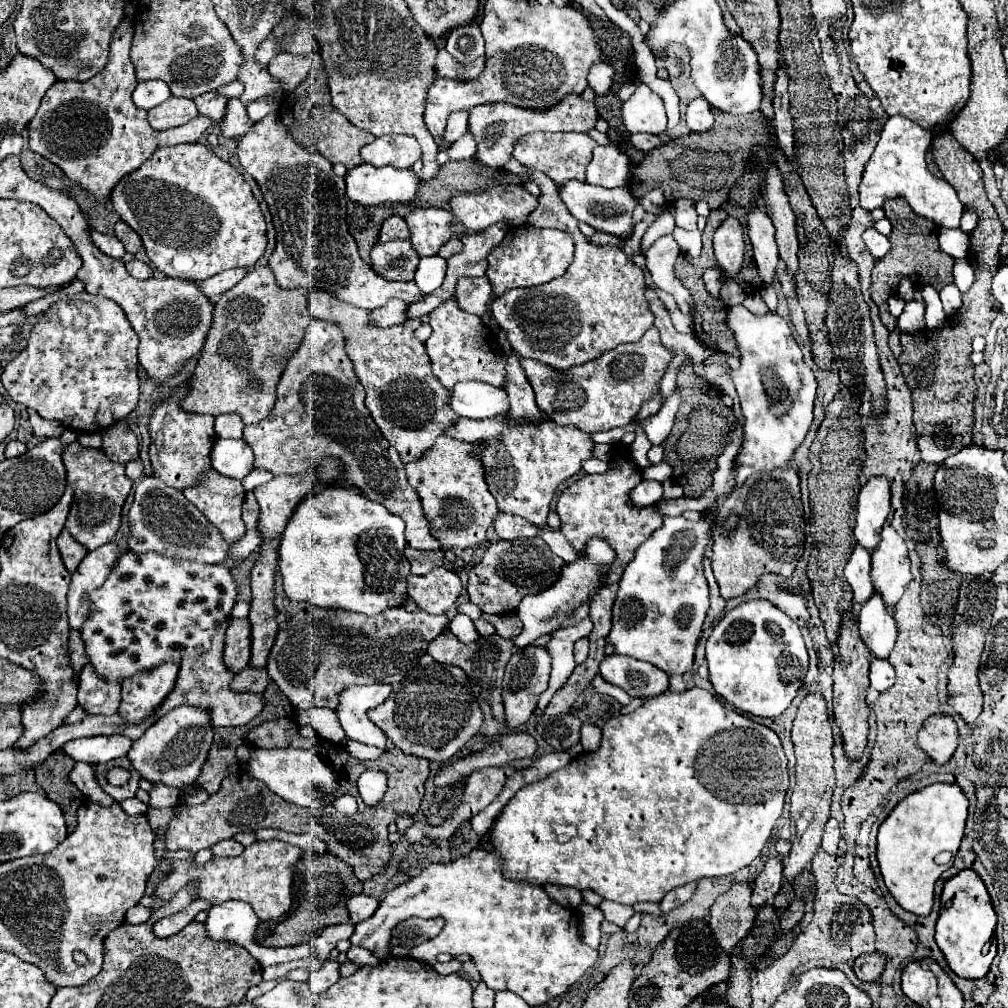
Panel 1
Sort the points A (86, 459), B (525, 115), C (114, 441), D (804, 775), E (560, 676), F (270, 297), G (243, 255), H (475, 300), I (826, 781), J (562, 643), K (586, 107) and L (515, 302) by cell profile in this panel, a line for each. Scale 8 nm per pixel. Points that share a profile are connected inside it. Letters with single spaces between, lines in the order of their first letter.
A
B K
C
D I
E J
F
G
H
L

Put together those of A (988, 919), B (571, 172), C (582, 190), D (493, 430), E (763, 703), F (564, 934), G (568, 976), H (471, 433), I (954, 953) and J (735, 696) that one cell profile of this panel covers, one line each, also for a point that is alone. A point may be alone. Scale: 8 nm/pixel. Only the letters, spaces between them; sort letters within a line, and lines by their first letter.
A I
B
C
D H
E J
F G

